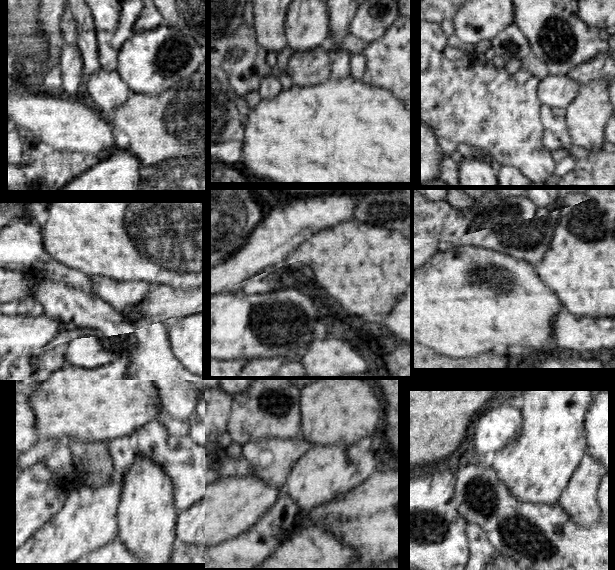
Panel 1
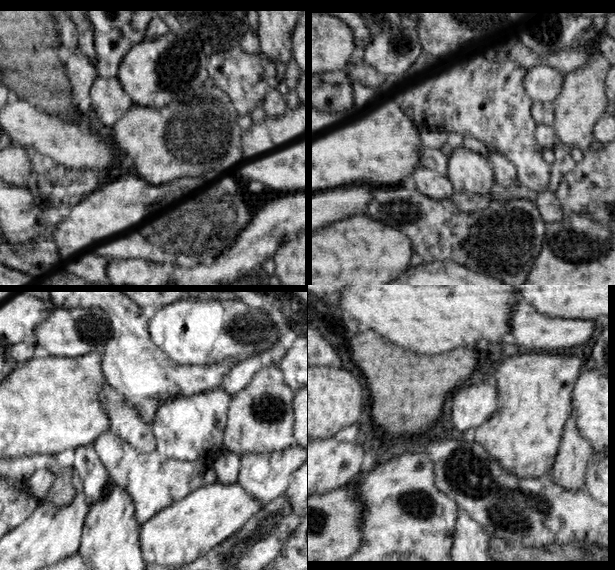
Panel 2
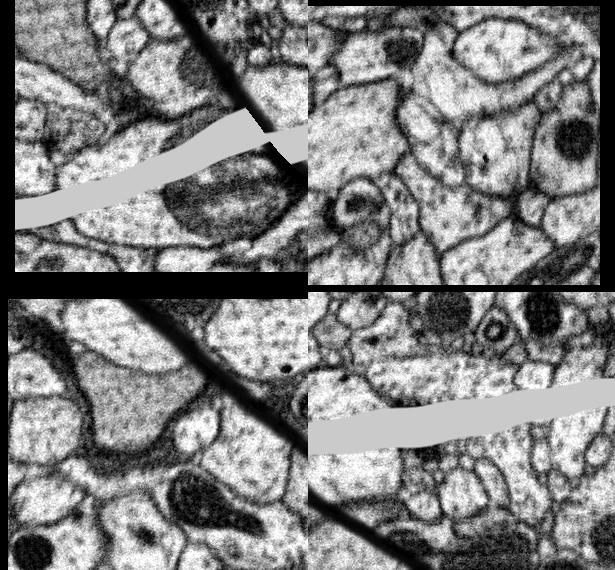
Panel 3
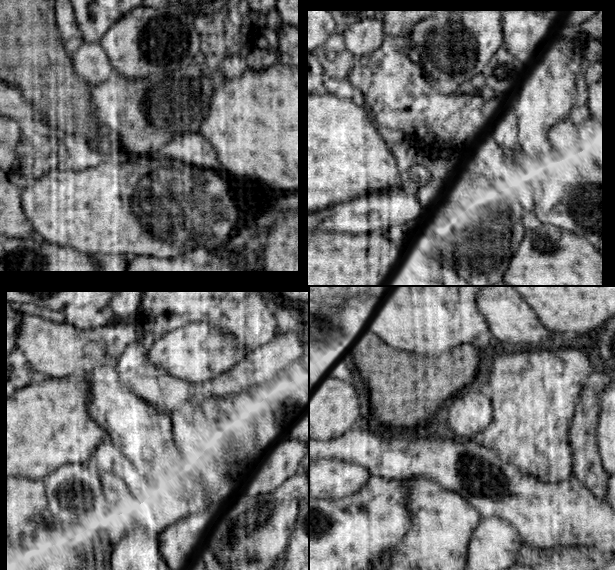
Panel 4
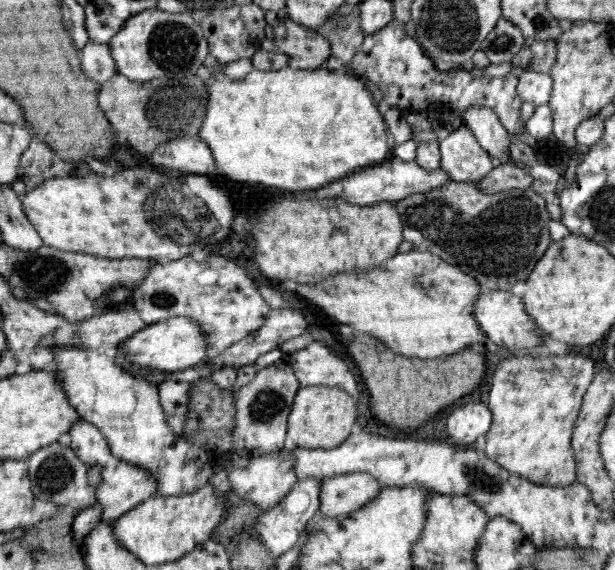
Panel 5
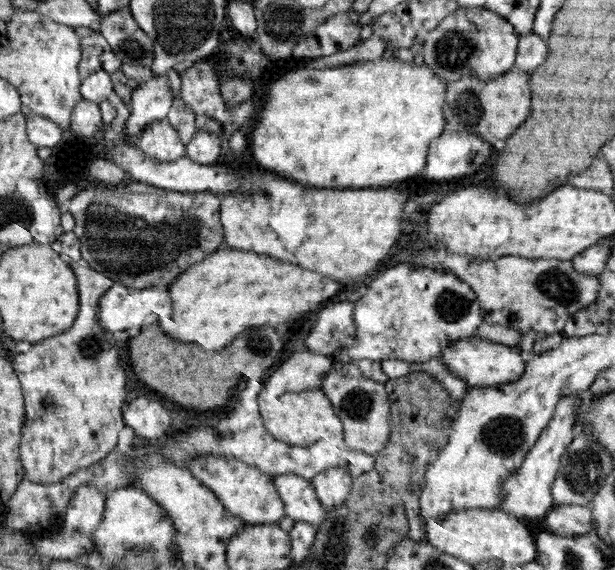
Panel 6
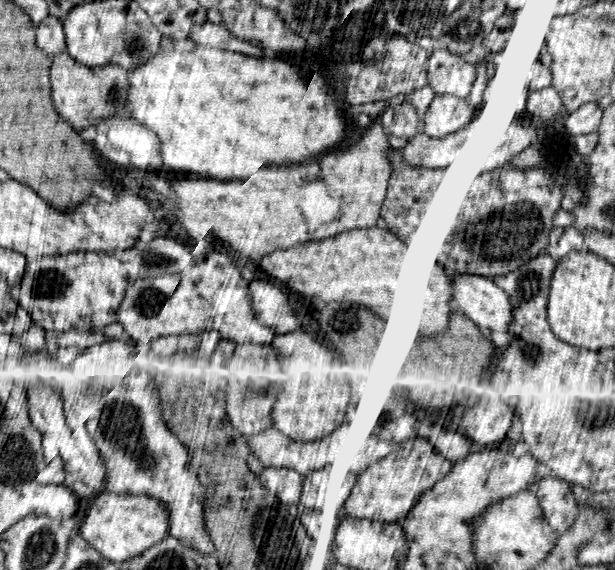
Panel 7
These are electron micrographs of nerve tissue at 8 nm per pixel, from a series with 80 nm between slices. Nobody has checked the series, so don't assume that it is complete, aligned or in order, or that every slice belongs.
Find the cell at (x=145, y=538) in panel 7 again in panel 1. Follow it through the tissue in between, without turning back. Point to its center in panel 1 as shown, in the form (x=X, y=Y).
(x=223, y=510)

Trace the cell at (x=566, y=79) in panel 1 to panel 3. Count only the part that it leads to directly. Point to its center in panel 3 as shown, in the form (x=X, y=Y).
(x=534, y=378)

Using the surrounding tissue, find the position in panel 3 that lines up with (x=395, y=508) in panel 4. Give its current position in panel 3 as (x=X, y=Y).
(x=110, y=533)

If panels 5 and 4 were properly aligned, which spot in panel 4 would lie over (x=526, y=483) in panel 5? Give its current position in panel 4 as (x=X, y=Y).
(x=526, y=477)

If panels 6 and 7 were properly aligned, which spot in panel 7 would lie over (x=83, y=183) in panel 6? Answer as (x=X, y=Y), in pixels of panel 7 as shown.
(x=547, y=173)

